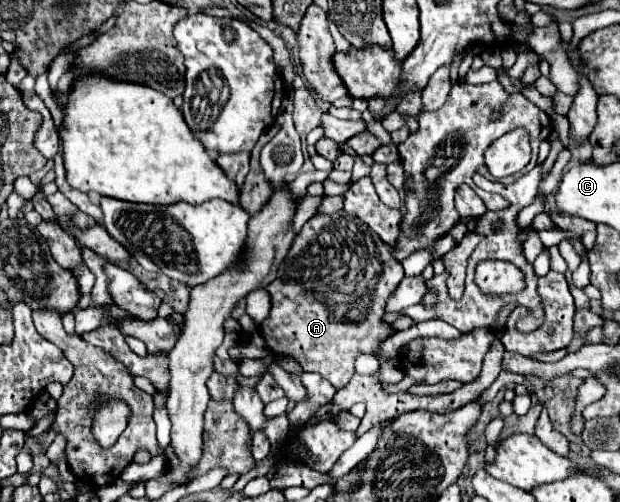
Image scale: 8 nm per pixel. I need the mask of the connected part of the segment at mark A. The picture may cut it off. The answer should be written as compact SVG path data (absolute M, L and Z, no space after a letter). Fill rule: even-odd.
M339 210L339 212L331 214L331 216L325 216L325 214L313 216L313 218L303 226L303 230L295 236L295 240L293 240L293 244L291 244L291 248L289 248L289 252L287 252L287 258L285 258L285 260L281 262L281 266L279 266L277 278L267 286L267 292L271 294L271 314L261 322L259 330L261 330L263 340L265 340L265 344L267 344L267 348L269 348L271 352L281 354L281 356L291 356L291 358L295 358L295 360L301 364L301 368L303 368L305 372L317 372L317 374L321 374L325 380L329 380L335 388L343 388L343 386L351 380L351 376L355 374L355 368L353 368L353 366L355 366L355 358L357 358L359 354L373 354L385 338L389 338L389 336L393 336L393 334L397 332L393 324L383 322L383 316L385 316L387 300L389 300L389 296L395 292L395 288L399 286L401 280L403 280L403 266L401 266L401 262L395 260L395 256L391 254L391 248L389 248L367 224L361 224L359 218L355 218L355 216L351 216L351 214L343 214L343 210ZM343 256L351 256L351 268L343 262Z

